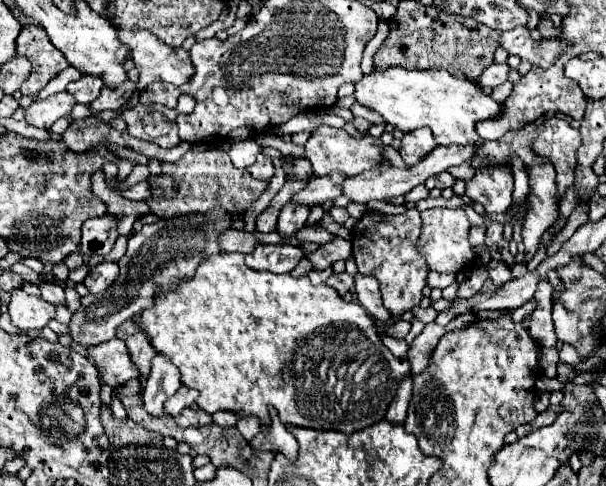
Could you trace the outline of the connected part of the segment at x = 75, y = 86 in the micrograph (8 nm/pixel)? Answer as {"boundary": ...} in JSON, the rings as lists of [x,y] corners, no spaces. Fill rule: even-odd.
{"boundary":[[[83,75],[79,81],[73,81],[67,85],[67,93],[71,93],[77,103],[91,103],[99,97],[103,87],[103,79],[93,75]]]}

